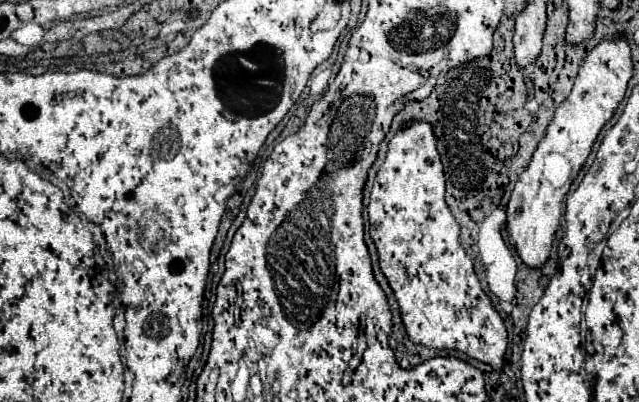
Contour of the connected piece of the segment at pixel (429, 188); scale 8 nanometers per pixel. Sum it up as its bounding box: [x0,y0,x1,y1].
[370,121,508,371]

